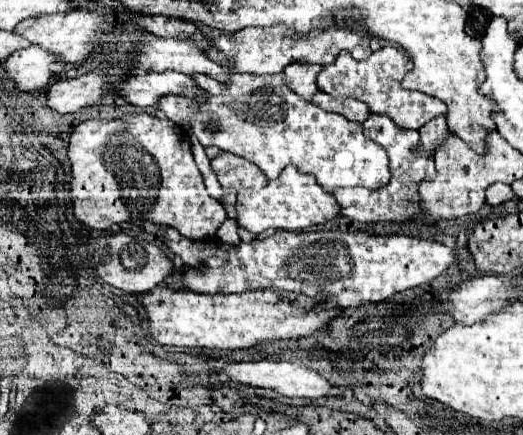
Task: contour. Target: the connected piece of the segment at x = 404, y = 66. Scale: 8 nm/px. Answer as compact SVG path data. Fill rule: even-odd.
M382 46L378 52L372 52L366 60L354 60L350 56L350 52L342 52L336 62L322 66L322 72L318 74L318 88L322 92L328 92L332 96L350 96L356 98L364 104L368 104L368 108L376 114L386 114L390 116L394 122L398 122L398 126L402 128L410 128L410 130L418 130L420 126L424 126L430 118L444 114L446 106L424 94L418 90L404 90L400 86L404 74L412 68L412 62L408 58L408 54L398 48L398 46Z

